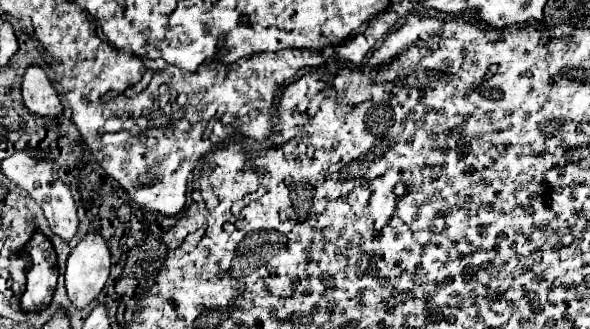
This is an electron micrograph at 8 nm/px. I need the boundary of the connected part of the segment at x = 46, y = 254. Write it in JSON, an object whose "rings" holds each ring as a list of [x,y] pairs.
{"rings":[[[36,229],[26,249],[30,253],[30,267],[26,273],[28,283],[22,295],[22,309],[36,311],[50,303],[52,291],[56,289],[56,279],[58,279],[56,253],[54,245],[40,229]]]}

